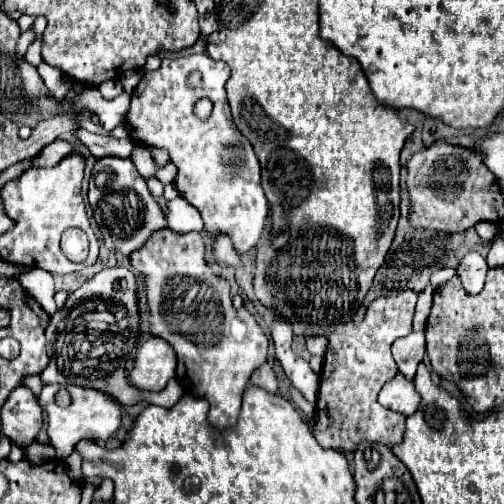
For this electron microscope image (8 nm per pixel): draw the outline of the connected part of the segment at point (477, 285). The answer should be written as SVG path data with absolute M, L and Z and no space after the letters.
M470 251L462 257L458 267L458 277L462 279L462 285L468 295L478 295L484 289L488 265L486 259L478 251Z

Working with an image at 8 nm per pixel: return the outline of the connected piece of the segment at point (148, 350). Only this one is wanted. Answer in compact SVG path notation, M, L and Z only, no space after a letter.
M160 337L142 343L136 353L136 363L130 373L132 383L146 391L162 391L176 375L176 353Z

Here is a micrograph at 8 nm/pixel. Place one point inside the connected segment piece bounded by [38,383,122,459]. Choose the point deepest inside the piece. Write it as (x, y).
(93, 415)

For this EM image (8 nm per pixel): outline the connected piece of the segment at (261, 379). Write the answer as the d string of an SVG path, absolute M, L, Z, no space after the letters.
M262 365L262 367L258 367L258 369L254 371L254 375L252 375L250 383L252 383L252 385L256 385L256 387L266 389L268 393L276 393L276 391L278 391L276 375L274 375L274 371L272 371L272 367L270 367L270 365Z

